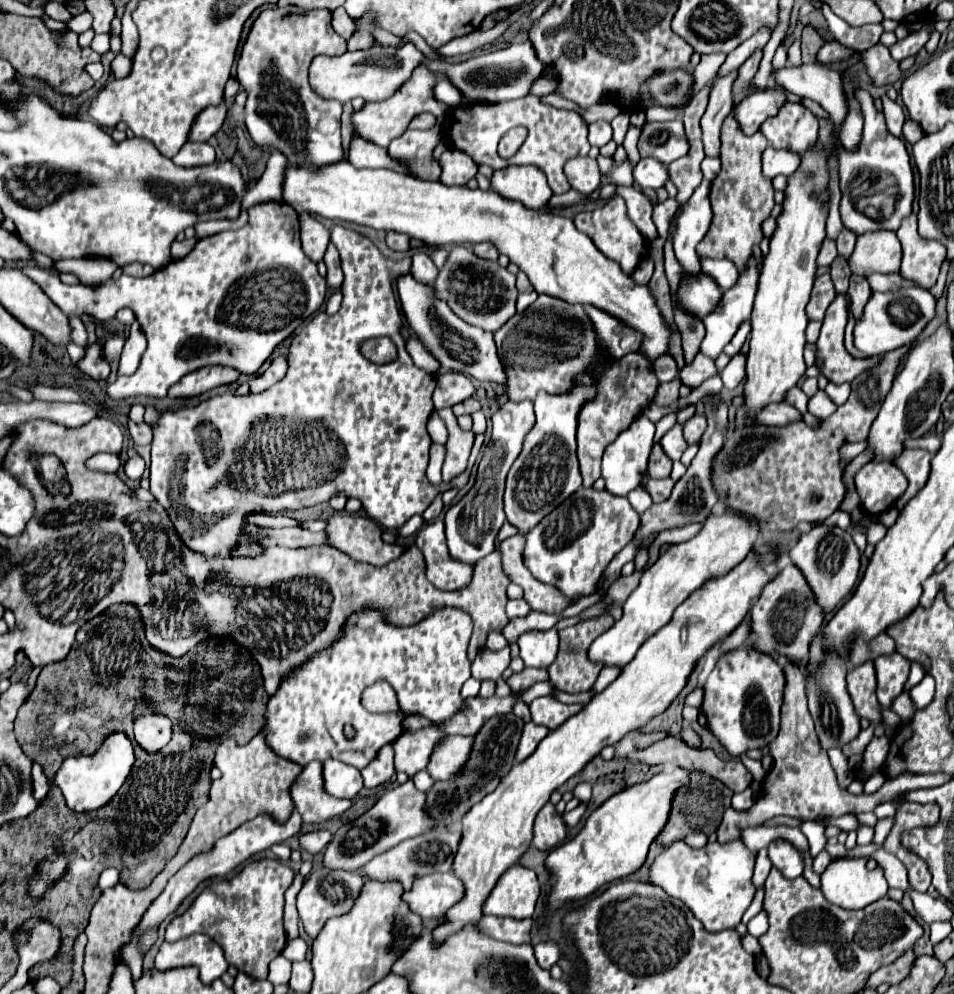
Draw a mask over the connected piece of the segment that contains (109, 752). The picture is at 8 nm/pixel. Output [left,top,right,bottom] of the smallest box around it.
[33,732,135,812]

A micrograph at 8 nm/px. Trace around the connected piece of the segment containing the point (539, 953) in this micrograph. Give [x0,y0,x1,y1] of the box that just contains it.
[535,942,559,970]

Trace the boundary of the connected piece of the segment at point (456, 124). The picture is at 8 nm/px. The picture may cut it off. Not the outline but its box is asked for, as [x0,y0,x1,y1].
[443,96,591,194]

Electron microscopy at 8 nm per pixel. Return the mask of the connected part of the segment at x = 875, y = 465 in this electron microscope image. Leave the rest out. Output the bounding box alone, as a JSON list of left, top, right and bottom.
[855,460,907,518]

